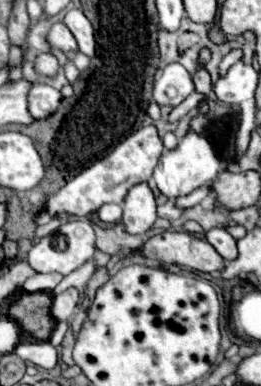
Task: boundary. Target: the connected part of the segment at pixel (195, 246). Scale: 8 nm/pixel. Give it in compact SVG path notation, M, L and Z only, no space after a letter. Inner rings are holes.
M163 232L153 236L143 246L143 254L163 264L183 266L201 274L215 274L225 266L225 260L215 254L215 248L207 240L185 232Z

